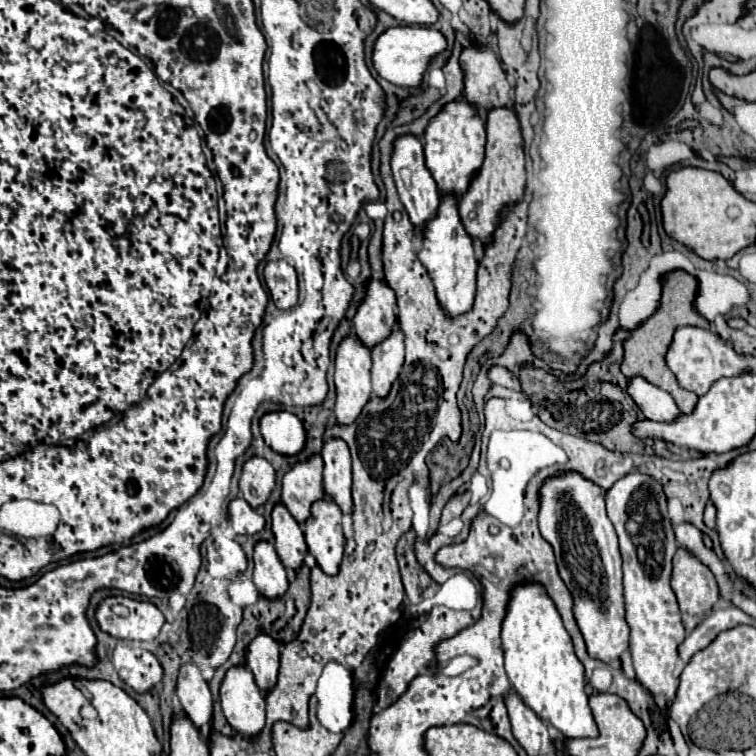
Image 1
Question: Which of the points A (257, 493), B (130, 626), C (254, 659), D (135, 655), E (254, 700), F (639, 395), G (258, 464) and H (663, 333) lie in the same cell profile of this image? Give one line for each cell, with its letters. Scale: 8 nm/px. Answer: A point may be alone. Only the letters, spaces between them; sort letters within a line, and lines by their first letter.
A G
B
C
D
E
F
H

